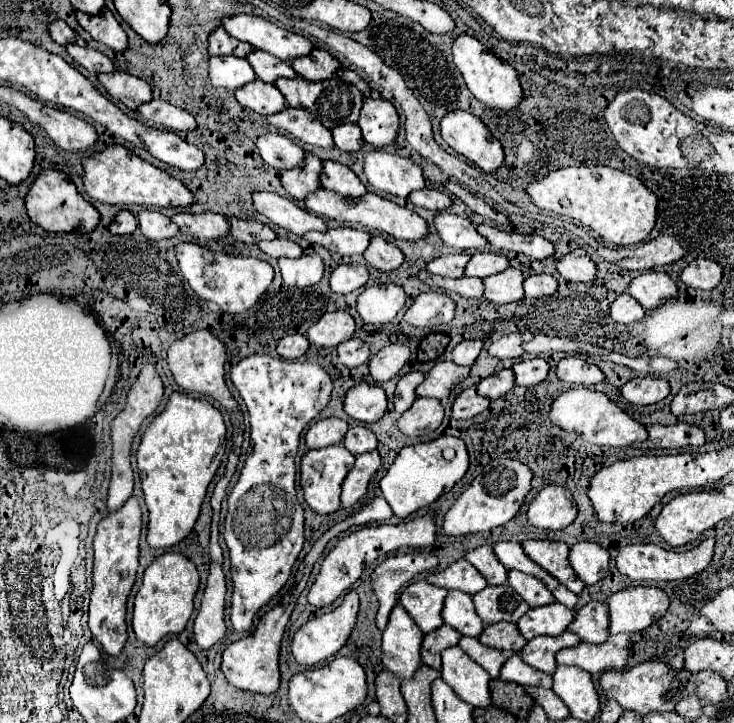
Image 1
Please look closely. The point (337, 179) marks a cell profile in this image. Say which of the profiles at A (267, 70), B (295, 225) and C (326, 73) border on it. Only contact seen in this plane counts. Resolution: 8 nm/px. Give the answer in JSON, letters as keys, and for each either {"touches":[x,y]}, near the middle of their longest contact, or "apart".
{"A":"apart","B":"apart","C":"apart"}

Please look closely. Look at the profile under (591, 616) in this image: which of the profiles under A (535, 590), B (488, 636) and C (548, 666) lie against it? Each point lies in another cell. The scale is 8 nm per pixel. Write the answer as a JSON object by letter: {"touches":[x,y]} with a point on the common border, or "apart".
{"A":"apart","B":"apart","C":{"touches":[575,633]}}

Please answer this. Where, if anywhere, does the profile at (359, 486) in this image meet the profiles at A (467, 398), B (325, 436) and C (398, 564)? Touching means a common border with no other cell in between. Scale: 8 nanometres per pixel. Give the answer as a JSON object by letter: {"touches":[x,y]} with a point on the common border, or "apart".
{"A":"apart","B":"apart","C":"apart"}

